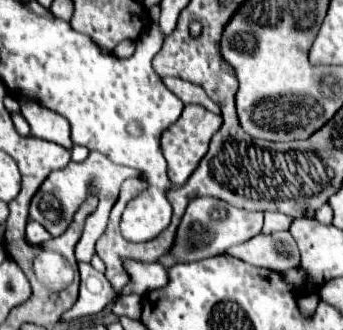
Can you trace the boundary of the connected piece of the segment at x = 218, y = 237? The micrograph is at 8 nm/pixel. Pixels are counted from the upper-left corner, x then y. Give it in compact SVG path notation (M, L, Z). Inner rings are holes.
M214 197L192 199L176 229L174 245L170 247L170 251L166 255L162 255L158 259L158 263L166 265L166 267L174 267L178 263L190 263L190 261L200 261L200 259L214 257L214 255L222 255L222 253L226 253L228 247L244 243L250 237L258 235L258 231L262 231L262 223L264 223L262 213L242 211L242 209L232 207Z

